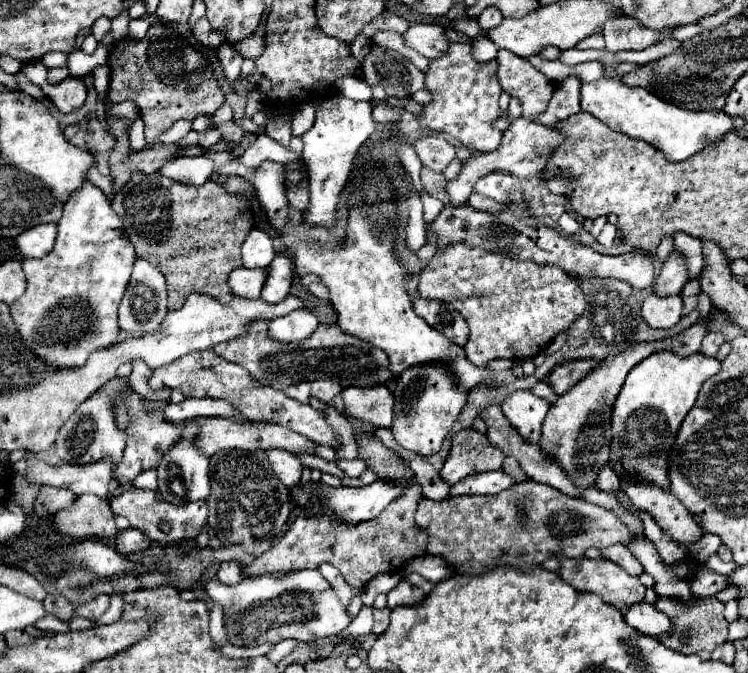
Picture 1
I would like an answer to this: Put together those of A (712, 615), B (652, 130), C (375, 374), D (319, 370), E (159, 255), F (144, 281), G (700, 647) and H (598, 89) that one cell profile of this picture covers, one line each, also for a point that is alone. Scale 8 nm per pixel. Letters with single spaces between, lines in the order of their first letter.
A G
B H
C D
E
F

